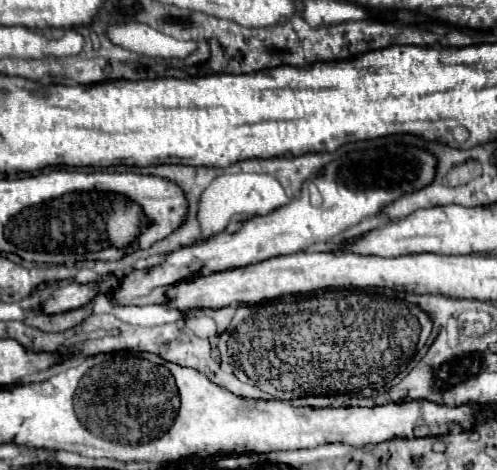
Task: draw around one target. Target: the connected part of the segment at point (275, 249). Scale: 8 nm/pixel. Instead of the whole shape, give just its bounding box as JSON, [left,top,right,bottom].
[113,142,437,304]

